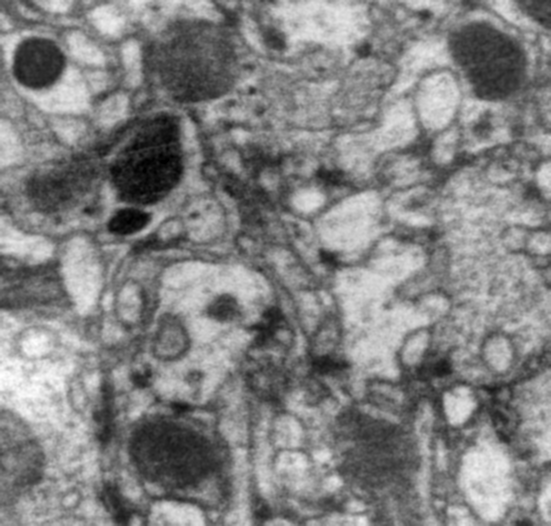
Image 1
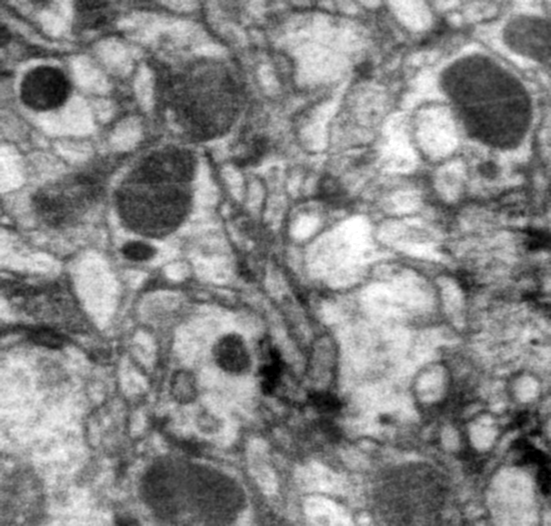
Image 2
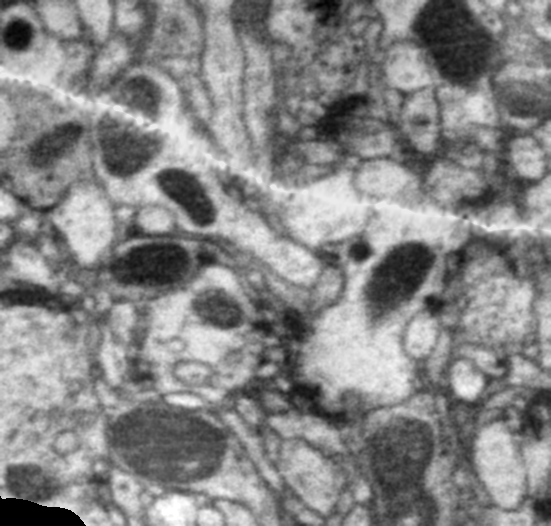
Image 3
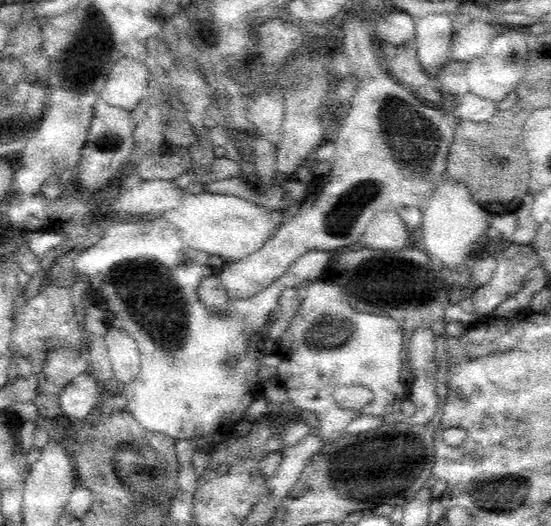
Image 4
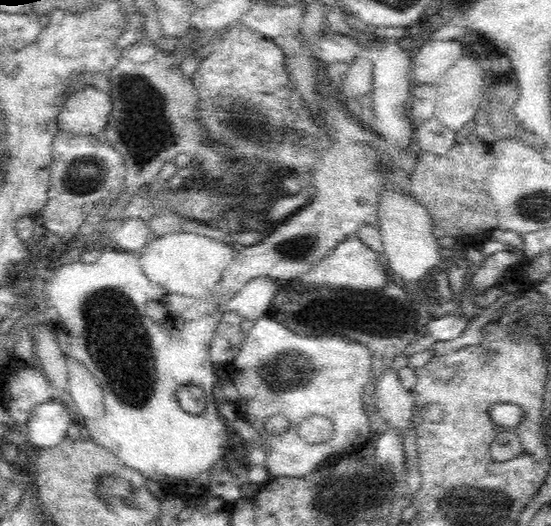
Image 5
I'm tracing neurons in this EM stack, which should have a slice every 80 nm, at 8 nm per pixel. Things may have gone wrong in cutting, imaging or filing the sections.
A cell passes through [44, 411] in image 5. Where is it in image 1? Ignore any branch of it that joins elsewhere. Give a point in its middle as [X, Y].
[460, 404]

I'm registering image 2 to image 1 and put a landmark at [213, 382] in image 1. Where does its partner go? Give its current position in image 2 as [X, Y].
[228, 427]

